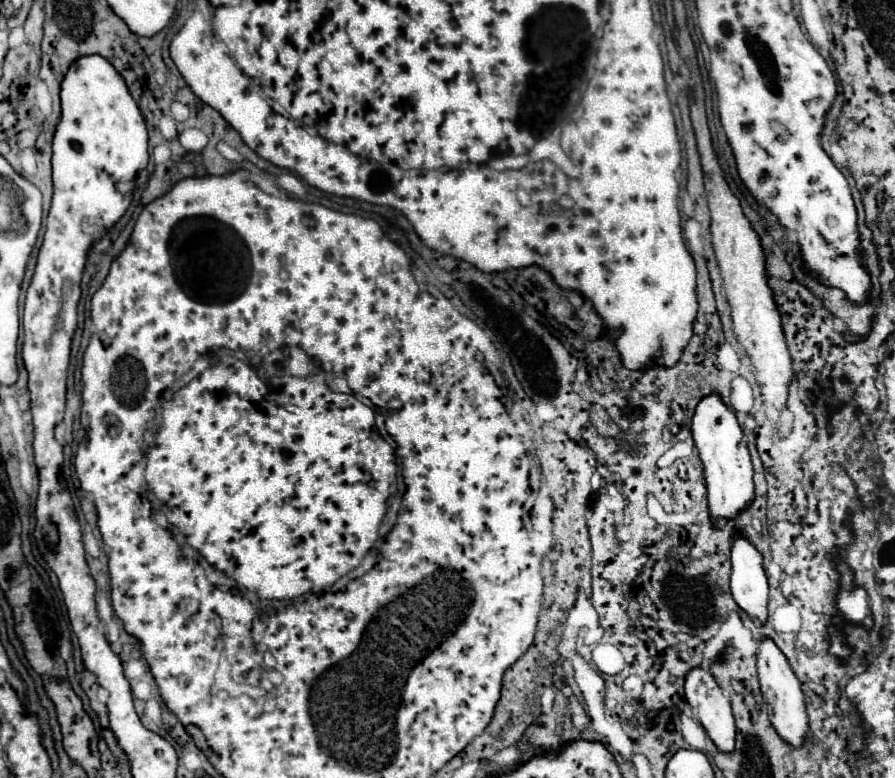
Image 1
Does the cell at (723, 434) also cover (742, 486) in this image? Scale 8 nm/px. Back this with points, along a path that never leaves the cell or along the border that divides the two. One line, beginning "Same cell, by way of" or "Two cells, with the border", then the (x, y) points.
Same cell, by way of (726, 460)

